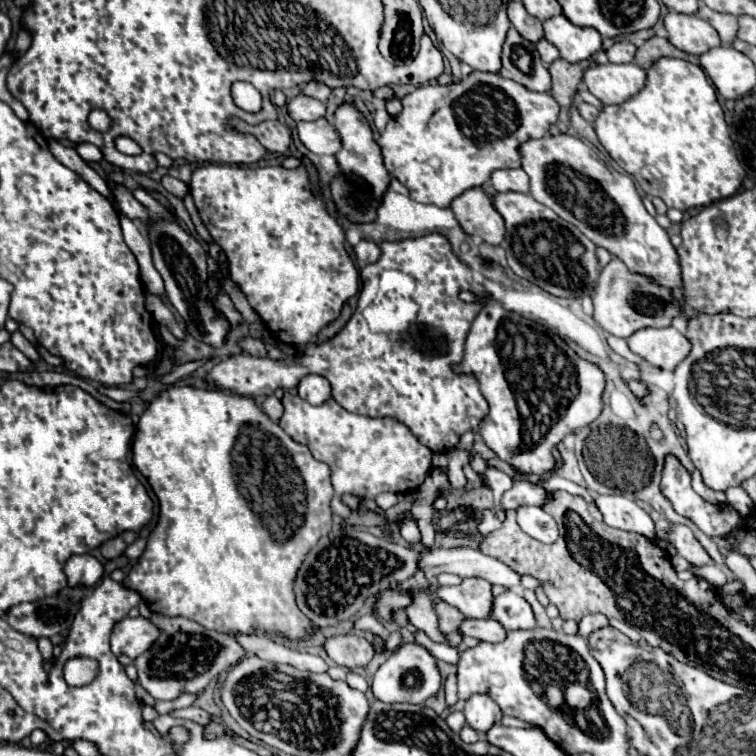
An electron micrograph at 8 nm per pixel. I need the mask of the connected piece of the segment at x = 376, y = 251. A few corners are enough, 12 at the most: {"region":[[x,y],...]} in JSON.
{"region":[[360,240],[354,254],[360,266],[380,258],[378,244]]}

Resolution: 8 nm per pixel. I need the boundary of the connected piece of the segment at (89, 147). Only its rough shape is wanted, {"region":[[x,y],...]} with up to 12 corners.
{"region":[[78,144],[86,162],[100,162],[102,152],[94,144]]}

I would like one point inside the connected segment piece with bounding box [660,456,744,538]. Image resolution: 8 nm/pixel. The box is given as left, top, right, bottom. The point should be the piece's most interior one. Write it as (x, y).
(715, 521)

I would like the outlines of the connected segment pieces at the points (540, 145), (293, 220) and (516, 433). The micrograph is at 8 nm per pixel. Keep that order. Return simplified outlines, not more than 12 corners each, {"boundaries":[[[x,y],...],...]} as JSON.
{"boundaries":[[[570,134],[520,148],[530,194],[672,290],[680,260],[628,174]],[[204,164],[190,192],[274,340],[359,292],[304,166]],[[494,298],[452,370],[516,474],[600,416],[604,372]]]}

